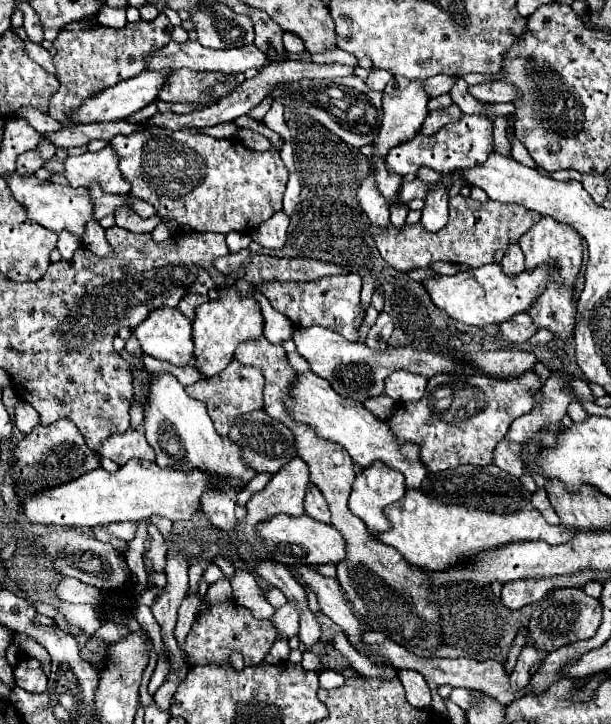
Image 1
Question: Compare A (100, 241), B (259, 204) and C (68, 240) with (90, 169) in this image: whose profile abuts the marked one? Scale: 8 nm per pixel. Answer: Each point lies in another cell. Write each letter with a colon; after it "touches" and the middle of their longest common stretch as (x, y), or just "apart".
A: apart
B: touches (119, 169)
C: apart

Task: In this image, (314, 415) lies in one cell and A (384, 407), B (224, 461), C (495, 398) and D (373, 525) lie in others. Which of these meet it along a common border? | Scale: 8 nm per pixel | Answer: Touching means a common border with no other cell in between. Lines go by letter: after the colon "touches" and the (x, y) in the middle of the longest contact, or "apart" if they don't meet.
A: touches (373, 413)
B: apart
C: touches (409, 441)
D: touches (390, 467)

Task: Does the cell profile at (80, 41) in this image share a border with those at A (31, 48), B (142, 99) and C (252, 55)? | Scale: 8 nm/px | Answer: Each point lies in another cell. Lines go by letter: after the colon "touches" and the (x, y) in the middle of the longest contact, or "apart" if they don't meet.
A: touches (54, 65)
B: touches (101, 91)
C: touches (153, 51)

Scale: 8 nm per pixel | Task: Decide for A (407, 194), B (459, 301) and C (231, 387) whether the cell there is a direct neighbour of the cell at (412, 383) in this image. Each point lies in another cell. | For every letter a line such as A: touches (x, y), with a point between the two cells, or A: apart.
A: apart
B: apart
C: apart

